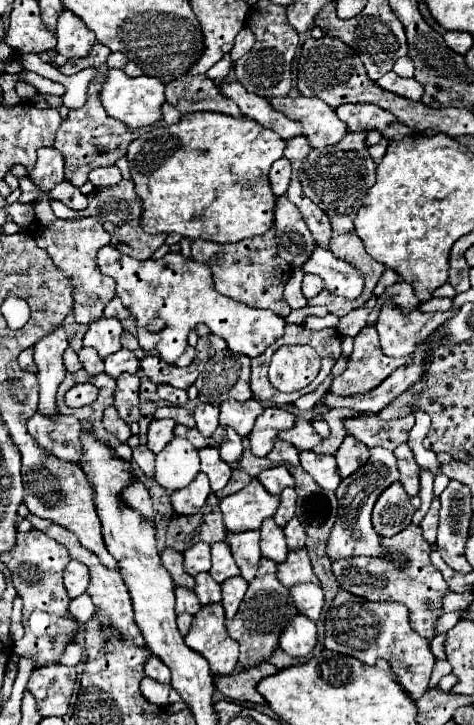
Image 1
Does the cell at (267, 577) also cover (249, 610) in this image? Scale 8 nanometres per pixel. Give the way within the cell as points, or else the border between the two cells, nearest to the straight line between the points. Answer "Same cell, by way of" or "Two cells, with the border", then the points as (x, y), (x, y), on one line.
Same cell, by way of (264, 596)

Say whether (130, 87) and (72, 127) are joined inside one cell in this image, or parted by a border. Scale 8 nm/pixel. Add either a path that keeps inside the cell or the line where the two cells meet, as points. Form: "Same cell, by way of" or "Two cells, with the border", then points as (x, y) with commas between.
Two cells, with the border (108, 69), (107, 79), (100, 91), (101, 104), (109, 116), (126, 122), (129, 127)

